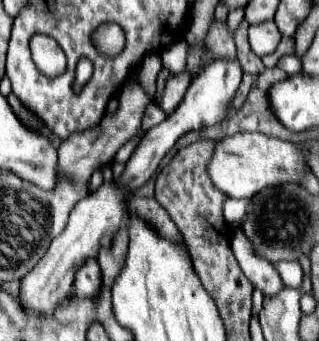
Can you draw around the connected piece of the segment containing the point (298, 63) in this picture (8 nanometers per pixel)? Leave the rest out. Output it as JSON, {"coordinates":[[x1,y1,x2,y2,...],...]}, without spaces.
{"coordinates":[[288,54,288,56,282,56,278,60,278,68,282,68,286,74,300,74,302,72,302,60,294,54]]}

